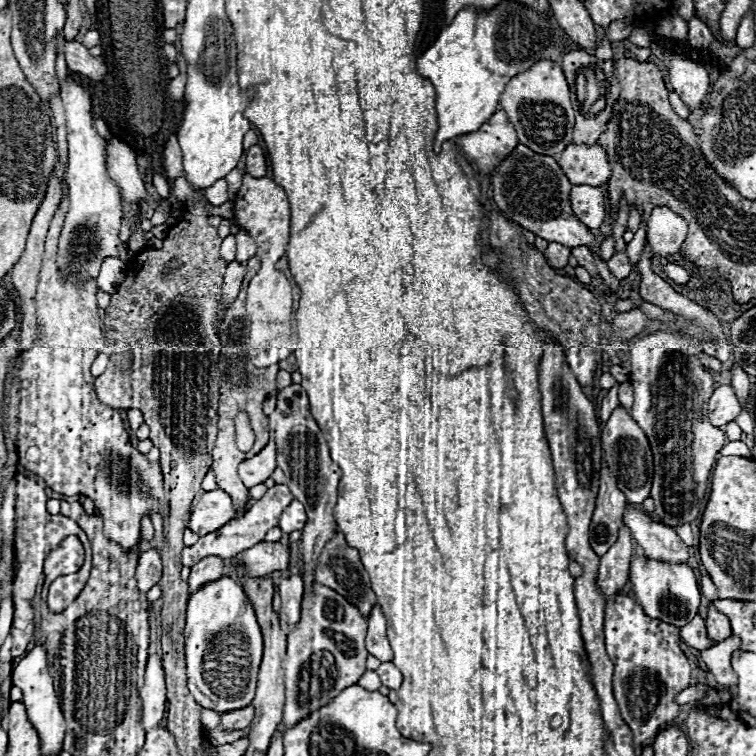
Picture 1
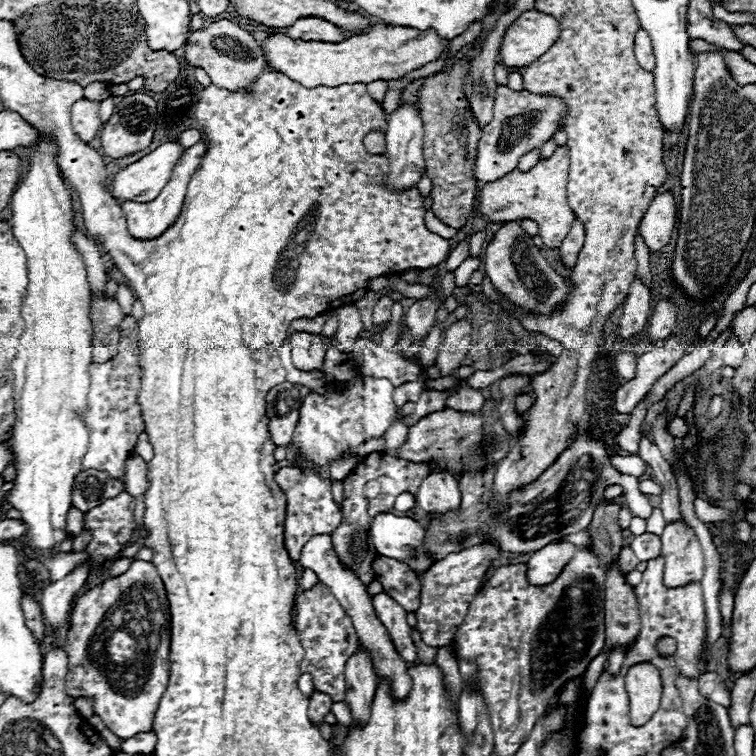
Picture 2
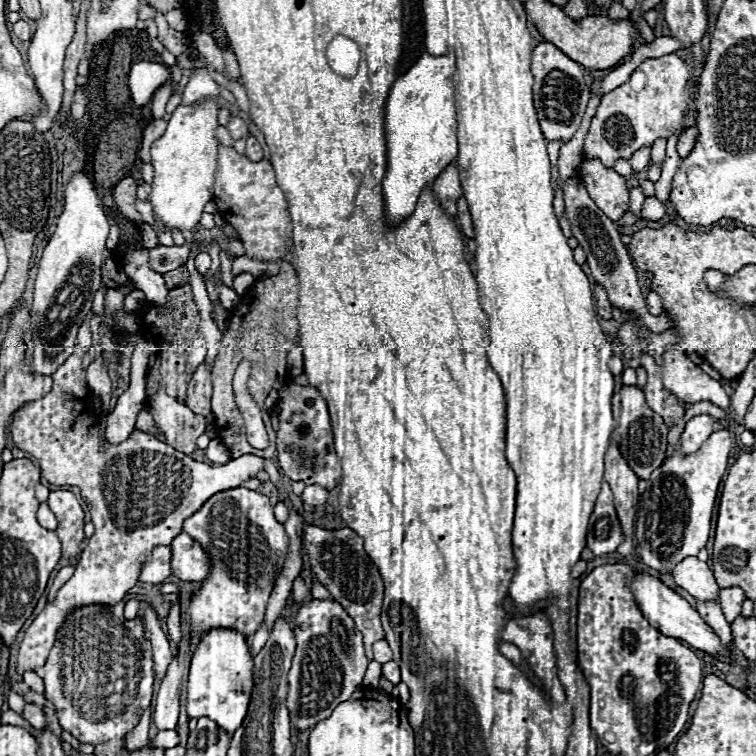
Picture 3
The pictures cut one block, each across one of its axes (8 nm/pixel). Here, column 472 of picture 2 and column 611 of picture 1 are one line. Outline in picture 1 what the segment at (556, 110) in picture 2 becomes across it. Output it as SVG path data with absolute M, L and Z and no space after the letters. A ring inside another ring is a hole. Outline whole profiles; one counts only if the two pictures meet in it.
M568 144L558 156L558 164L574 186L602 186L608 182L612 170L608 164L606 148L602 144Z

